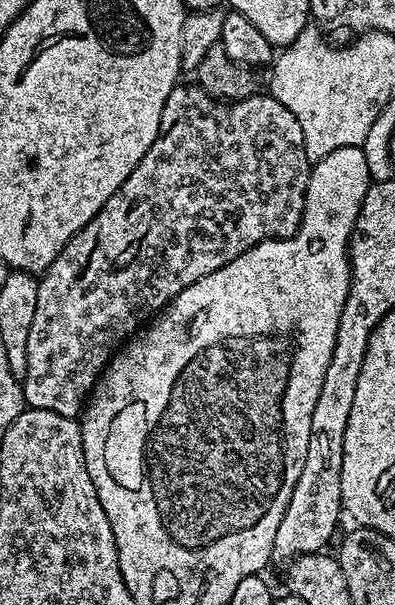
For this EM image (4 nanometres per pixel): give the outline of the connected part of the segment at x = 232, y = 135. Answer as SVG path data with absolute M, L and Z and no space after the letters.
M179 83L168 94L168 102L164 102L164 114L160 118L160 130L156 142L140 158L136 170L123 184L104 202L104 206L84 225L71 240L66 249L54 259L48 271L38 280L38 305L36 318L32 322L32 331L28 334L28 366L25 376L21 377L23 401L31 409L55 411L56 414L78 418L83 415L88 397L98 383L99 376L106 370L107 364L114 359L115 352L131 339L147 322L153 321L165 309L171 300L177 298L180 290L200 282L212 270L220 270L220 266L228 266L240 254L252 250L265 240L286 240L295 236L302 225L302 211L306 209L306 191L310 181L312 161L306 153L304 130L300 130L300 122L296 122L296 114L288 110L276 98L269 94L255 94L244 100L223 102L215 100L203 88Z

